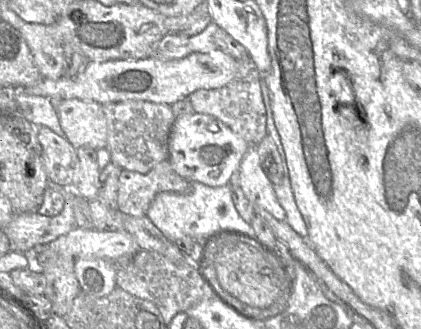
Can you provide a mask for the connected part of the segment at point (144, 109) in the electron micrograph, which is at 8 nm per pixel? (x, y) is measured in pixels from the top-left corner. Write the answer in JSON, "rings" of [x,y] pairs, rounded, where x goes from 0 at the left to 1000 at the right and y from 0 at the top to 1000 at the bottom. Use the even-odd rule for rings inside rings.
{"rings":[[[311,304],[245,316],[245,334],[257,398],[252,450],[266,495],[292,517],[344,529],[399,483],[401,416],[418,362],[404,319]]]}

